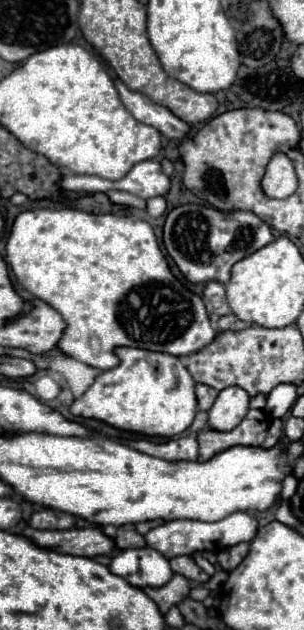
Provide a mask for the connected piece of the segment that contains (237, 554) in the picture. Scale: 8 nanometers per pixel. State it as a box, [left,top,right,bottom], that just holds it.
[217,543,249,571]

